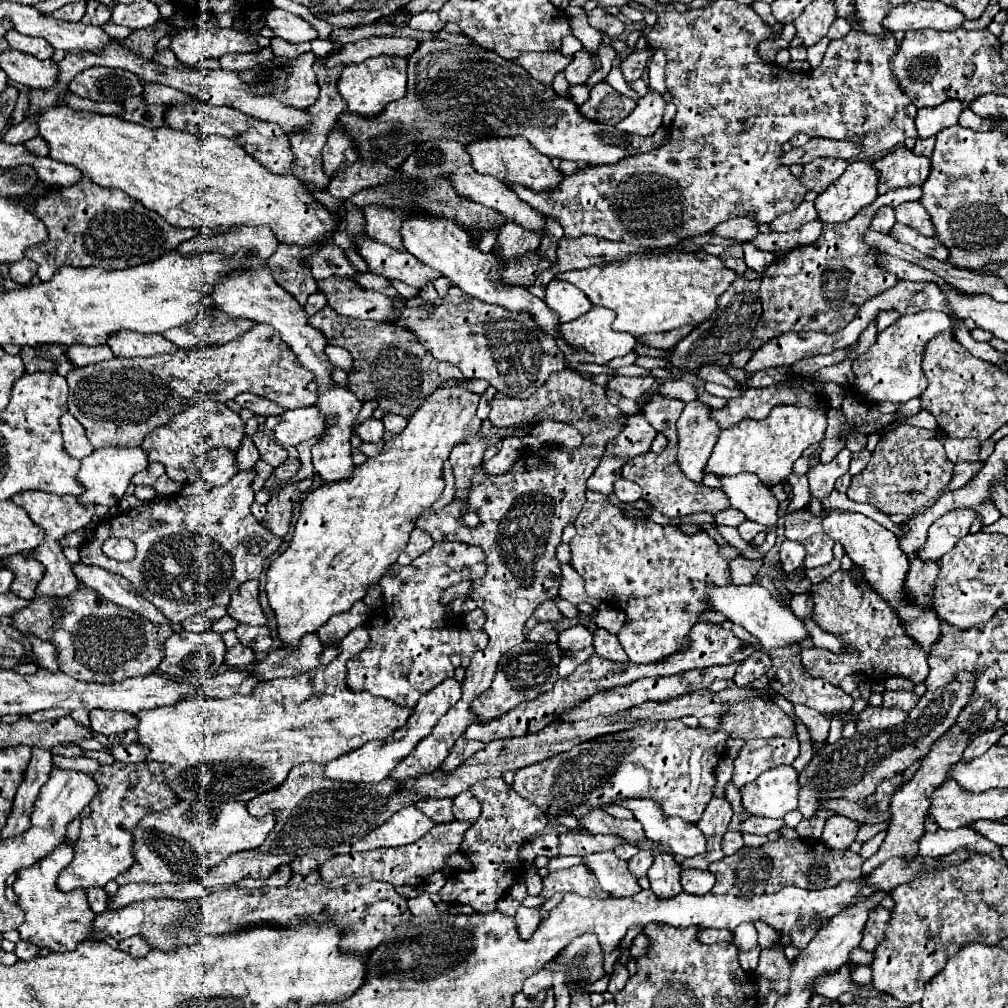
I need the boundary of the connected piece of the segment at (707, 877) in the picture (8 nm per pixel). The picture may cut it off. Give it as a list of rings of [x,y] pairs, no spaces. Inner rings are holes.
[[[682,869],[680,883],[686,893],[704,895],[710,893],[710,889],[714,887],[714,875],[708,869]]]

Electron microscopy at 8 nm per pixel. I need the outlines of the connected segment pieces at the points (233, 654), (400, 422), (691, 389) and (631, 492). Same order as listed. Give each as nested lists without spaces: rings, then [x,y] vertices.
[[[234,645],[232,649],[226,649],[224,663],[230,667],[252,665],[254,663],[254,651],[250,651],[250,647],[246,647],[246,645]]]
[[[388,413],[386,417],[384,417],[384,427],[392,433],[392,435],[398,435],[398,433],[402,433],[402,429],[408,425],[408,421],[404,419],[404,417],[400,417],[400,415],[394,415],[394,413]]]
[[[666,379],[662,381],[662,385],[658,387],[658,391],[662,397],[668,397],[668,399],[680,399],[684,403],[690,403],[690,401],[696,401],[698,399],[698,391],[692,383],[686,383],[682,379]]]
[[[618,479],[614,483],[614,495],[618,497],[620,503],[632,505],[632,503],[636,503],[642,497],[642,491],[640,491],[640,487],[636,483],[626,481],[626,479]]]

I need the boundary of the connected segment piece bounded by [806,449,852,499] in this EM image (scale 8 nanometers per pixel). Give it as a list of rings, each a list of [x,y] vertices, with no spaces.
[[[842,449],[830,463],[816,463],[814,467],[810,467],[810,471],[806,473],[810,479],[810,493],[816,499],[824,499],[832,493],[834,483],[838,477],[842,477],[844,473],[848,473],[848,463],[850,463],[852,451],[850,449]]]

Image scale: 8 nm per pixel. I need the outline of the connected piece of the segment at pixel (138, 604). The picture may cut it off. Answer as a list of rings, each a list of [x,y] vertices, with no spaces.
[[[84,563],[72,565],[72,571],[82,585],[98,591],[104,599],[122,607],[130,607],[132,611],[138,611],[138,615],[150,619],[152,623],[168,623],[166,617],[158,613],[158,609],[150,601],[140,599],[140,595],[132,589],[132,585],[126,579],[122,579],[122,575],[108,573],[102,567],[92,567]]]

